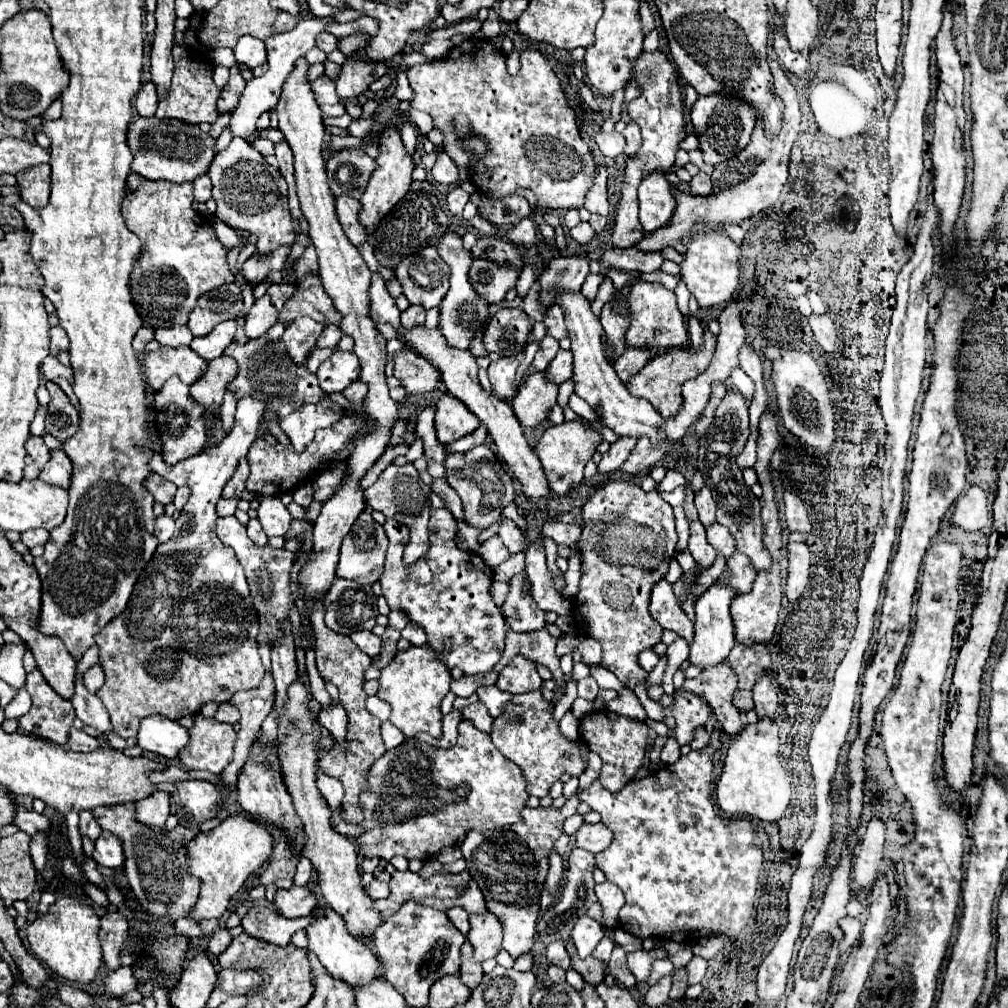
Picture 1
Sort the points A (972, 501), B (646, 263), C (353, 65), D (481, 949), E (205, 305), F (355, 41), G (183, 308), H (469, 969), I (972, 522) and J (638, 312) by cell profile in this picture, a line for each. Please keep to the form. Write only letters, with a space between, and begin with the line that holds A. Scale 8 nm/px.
A I
B
C
D
E
F
G
H
J

